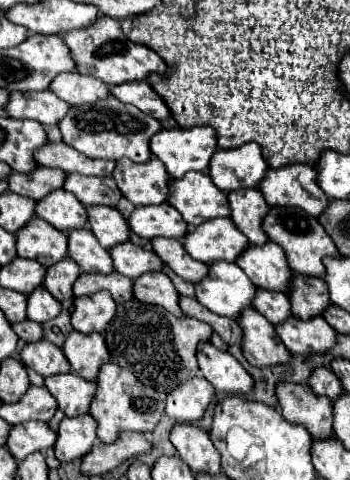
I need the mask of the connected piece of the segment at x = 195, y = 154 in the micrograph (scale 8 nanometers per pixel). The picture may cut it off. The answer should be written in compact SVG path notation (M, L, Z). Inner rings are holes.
M213 127L163 129L151 139L151 151L167 167L173 179L181 179L187 171L207 171L217 151Z

